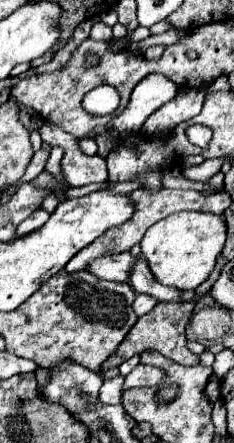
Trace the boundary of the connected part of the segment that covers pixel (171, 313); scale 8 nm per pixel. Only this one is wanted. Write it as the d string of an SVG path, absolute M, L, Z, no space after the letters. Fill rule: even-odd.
M159 302L151 312L147 312L145 316L141 316L137 320L137 324L129 330L129 336L125 336L125 340L119 344L117 352L113 356L109 356L109 360L105 360L105 364L101 366L101 372L121 366L125 360L129 360L135 354L141 354L143 350L157 350L163 356L167 356L183 366L199 364L199 356L187 348L187 338L185 338L185 324L193 314L193 306L195 306L193 302L179 302L179 304Z

